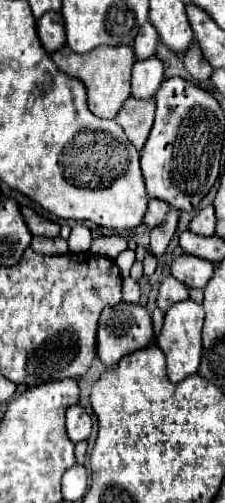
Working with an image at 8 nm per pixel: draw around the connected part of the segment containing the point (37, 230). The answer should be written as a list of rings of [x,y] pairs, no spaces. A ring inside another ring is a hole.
[[[24,206],[22,208],[22,214],[24,214],[24,220],[30,228],[30,232],[34,236],[48,236],[48,238],[56,238],[60,234],[60,224],[58,222],[52,222],[44,216],[40,216],[38,212],[34,212],[30,206]]]

